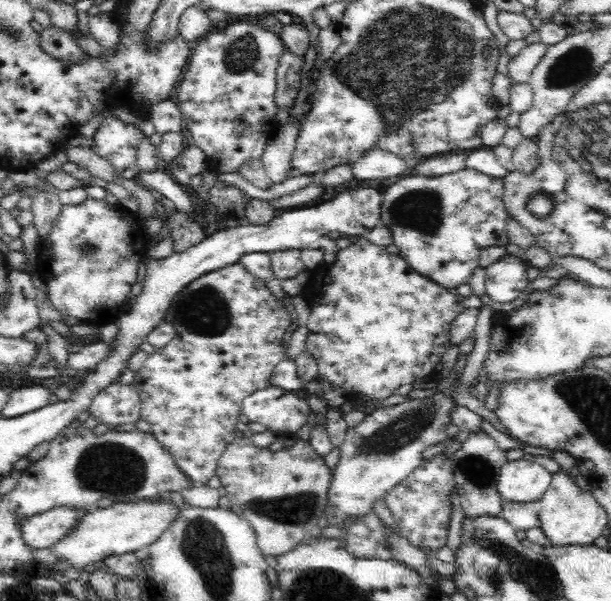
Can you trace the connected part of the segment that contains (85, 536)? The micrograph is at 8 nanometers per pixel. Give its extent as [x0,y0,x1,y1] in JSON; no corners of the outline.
[49,500,178,585]

